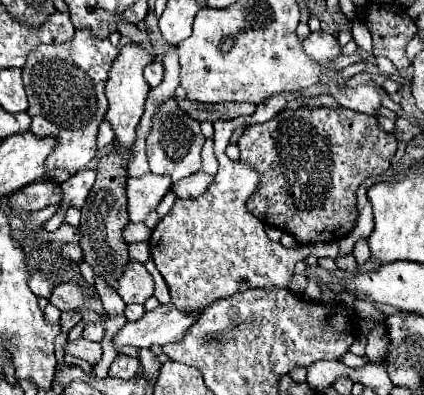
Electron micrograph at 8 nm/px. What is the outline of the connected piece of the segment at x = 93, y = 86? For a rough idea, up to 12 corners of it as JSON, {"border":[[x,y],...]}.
{"border":[[76,30],[22,68],[46,172],[86,168],[106,116],[110,40]]}

